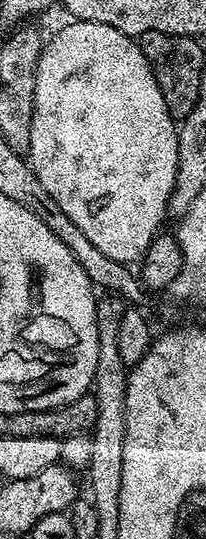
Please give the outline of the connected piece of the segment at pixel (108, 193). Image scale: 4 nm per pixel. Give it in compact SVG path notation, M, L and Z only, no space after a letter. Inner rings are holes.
M75 19L67 22L52 38L47 38L46 44L41 48L40 58L38 59L38 67L36 68L36 86L34 87L34 115L32 116L32 126L30 127L30 147L27 156L30 158L30 164L34 175L38 175L38 183L42 183L42 187L46 187L46 192L52 197L52 204L63 216L70 219L70 223L74 223L74 227L78 227L78 231L82 231L82 235L86 235L86 239L90 239L90 243L94 243L94 247L98 247L98 251L102 251L102 255L110 255L110 259L122 261L125 263L136 263L147 253L152 241L161 232L160 224L163 223L164 217L169 216L168 204L170 203L170 195L174 191L174 183L178 175L178 125L170 115L170 111L166 107L166 99L162 95L162 91L158 87L158 83L152 74L150 63L146 59L146 55L140 50L139 44L133 38L128 37L122 31L114 31L114 27L106 27L106 23L90 23L89 21L78 21Z

